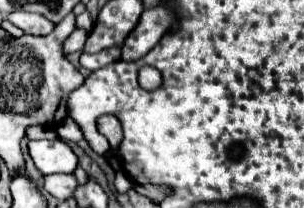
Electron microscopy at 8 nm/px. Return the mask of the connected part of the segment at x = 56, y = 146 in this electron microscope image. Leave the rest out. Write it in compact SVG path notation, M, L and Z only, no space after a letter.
M57 139L57 141L29 141L29 153L43 175L51 173L73 173L79 165L73 149Z

